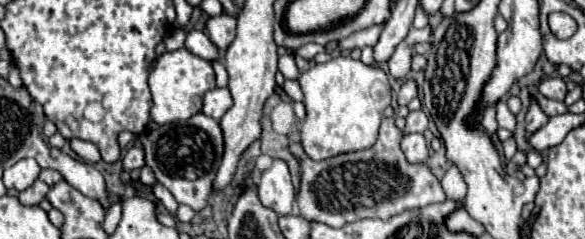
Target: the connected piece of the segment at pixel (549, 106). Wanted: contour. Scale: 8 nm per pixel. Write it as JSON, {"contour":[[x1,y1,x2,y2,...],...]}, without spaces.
{"contour":[[537,97,537,101,539,101,539,105,541,105,541,109,545,111,547,117,555,117,555,115,567,113,567,105,563,101,551,101,547,97]]}

